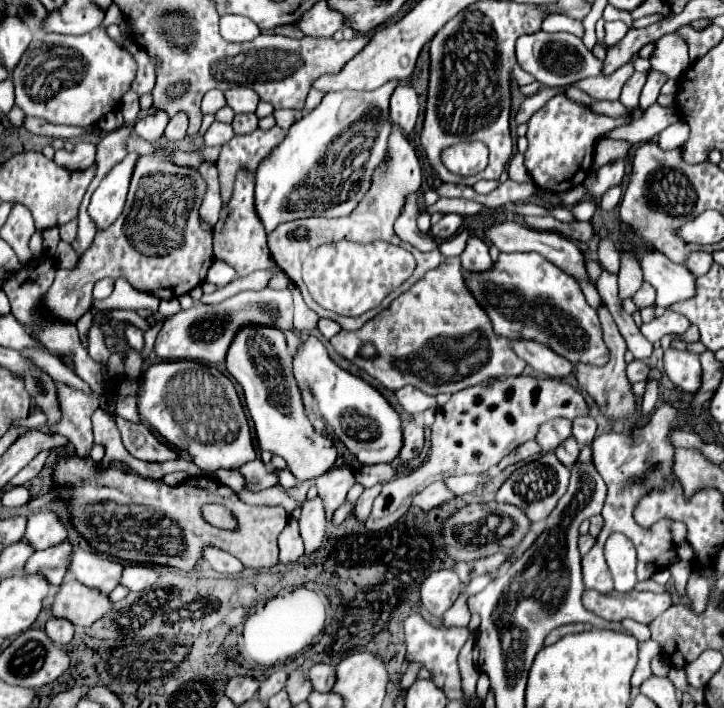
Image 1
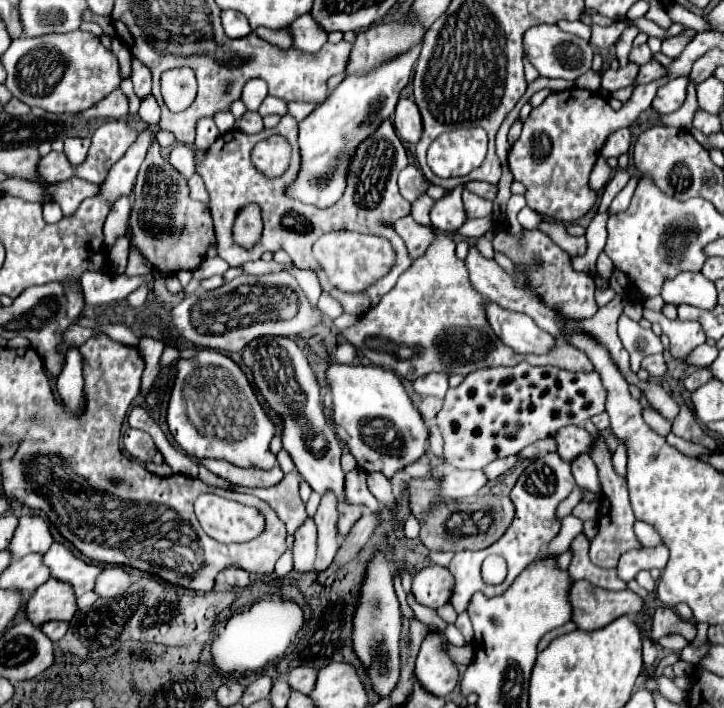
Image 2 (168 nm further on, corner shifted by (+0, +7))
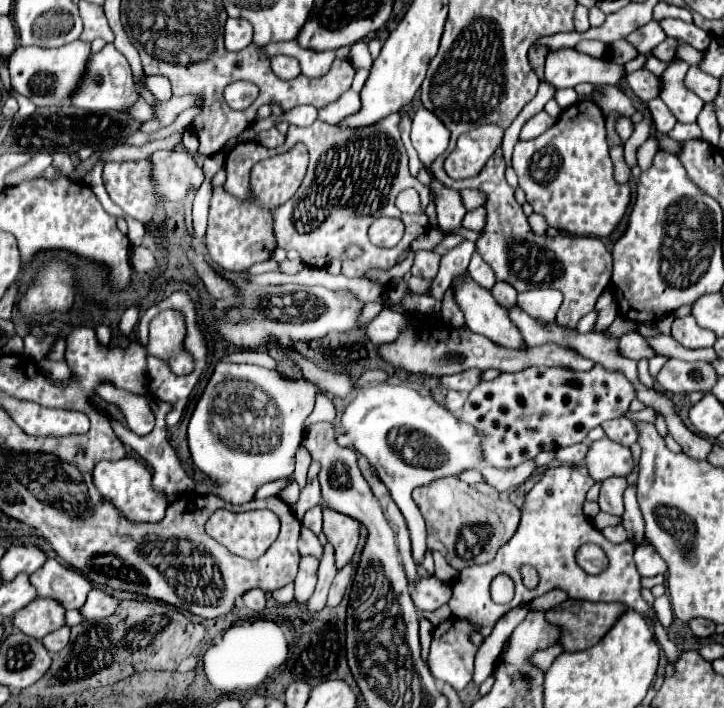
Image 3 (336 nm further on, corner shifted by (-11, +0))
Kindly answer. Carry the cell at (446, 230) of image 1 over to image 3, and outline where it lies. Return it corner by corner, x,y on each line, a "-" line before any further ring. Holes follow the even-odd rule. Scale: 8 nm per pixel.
434,175
430,179
430,189
434,189
436,197
434,197
434,203
436,203
436,213
438,213
438,223
444,231
450,231
450,229
458,229
462,225
462,219
466,215
466,209
462,205
462,199
460,199
460,193
456,189
450,189
446,187
442,181
438,181

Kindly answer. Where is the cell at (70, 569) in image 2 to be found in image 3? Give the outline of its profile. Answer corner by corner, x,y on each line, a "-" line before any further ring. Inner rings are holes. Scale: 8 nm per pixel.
48,559
30,575
38,597
56,599
64,609
80,609
92,589
90,581
76,569
64,567
56,559

